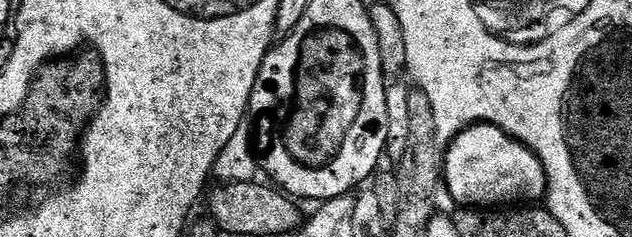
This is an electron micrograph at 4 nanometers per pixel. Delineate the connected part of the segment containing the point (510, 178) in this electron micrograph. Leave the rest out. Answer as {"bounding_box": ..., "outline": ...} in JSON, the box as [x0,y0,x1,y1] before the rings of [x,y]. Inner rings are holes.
{"bounding_box":[443,124,549,208],"outline":[[[488,124],[469,126],[448,143],[443,154],[443,186],[461,208],[501,208],[506,204],[537,204],[546,197],[549,185],[545,169],[535,152],[519,140]]]}

